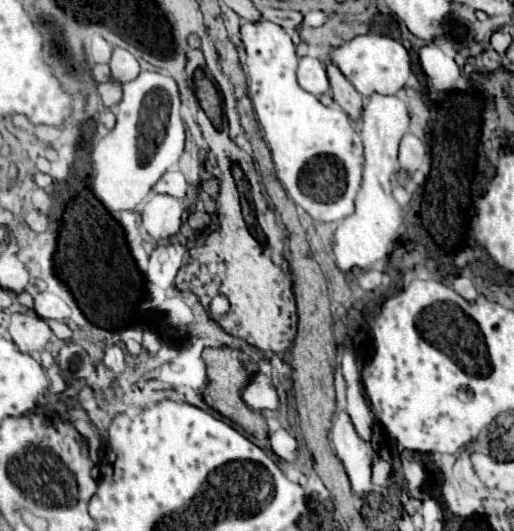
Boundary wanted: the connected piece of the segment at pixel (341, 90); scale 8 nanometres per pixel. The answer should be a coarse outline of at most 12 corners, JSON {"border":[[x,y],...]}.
{"border":[[327,65],[333,101],[353,123],[363,111],[361,95],[333,67]]}

